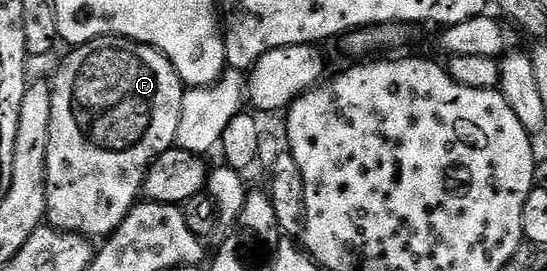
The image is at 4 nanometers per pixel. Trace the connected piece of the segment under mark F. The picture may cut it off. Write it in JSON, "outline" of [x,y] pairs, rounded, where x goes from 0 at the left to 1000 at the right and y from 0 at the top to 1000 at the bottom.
{"outline":[[[192,129],[181,144],[170,144],[159,159],[141,162],[135,188],[121,221],[112,221],[102,273],[95,292],[91,369],[95,373],[95,432],[88,476],[88,565],[84,568],[84,808],[90,834],[106,852],[128,852],[135,867],[174,875],[186,867],[197,875],[227,815],[230,790],[254,745],[263,705],[267,635],[280,609],[282,590],[303,568],[318,542],[322,506],[322,461],[329,461],[329,387],[336,310],[322,269],[318,244],[283,173],[272,173],[269,159],[252,159],[247,144],[221,144],[218,129]]]}

